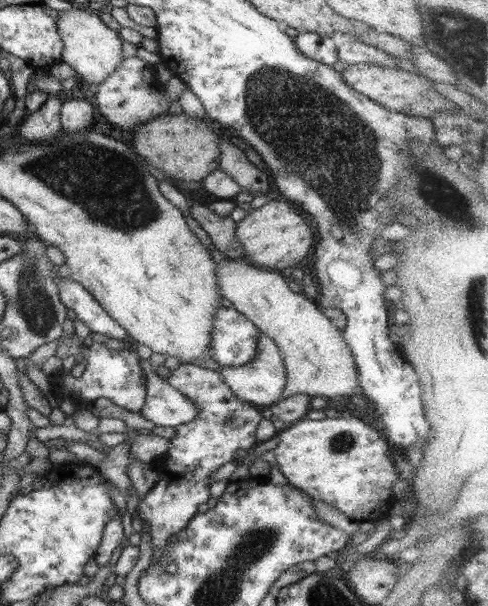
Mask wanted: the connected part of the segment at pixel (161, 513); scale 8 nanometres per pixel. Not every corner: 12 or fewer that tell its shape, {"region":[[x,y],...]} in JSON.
{"region":[[182,364],[167,382],[199,421],[174,428],[159,480],[136,510],[151,565],[209,500],[212,474],[257,446],[265,412],[217,370]]}

